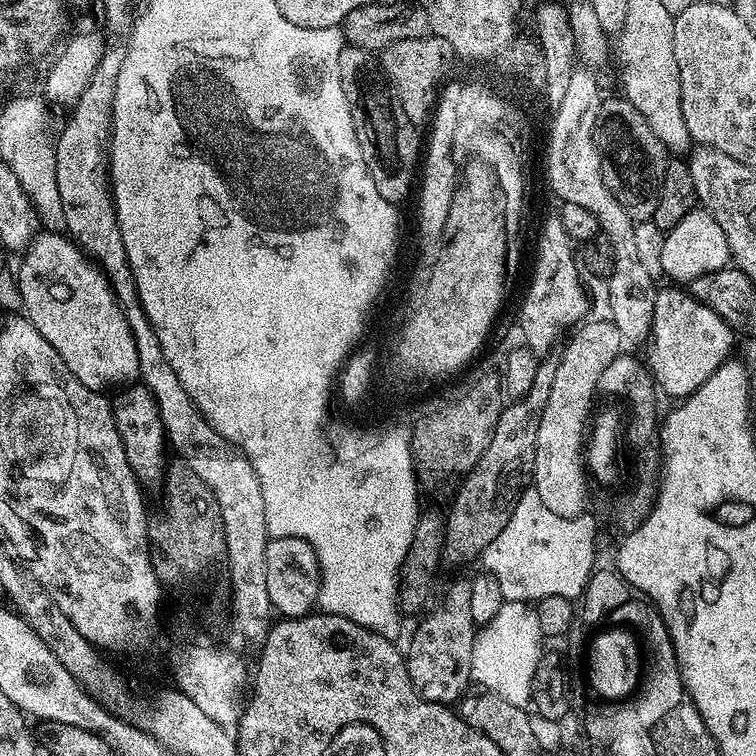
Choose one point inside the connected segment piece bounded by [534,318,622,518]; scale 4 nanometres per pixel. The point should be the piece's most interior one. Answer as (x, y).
(560, 451)

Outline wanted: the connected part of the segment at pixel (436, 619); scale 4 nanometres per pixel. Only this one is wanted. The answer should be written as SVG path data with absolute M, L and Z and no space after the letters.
M467 579L454 581L445 590L440 605L423 617L425 620L417 626L412 641L406 647L410 682L424 700L455 705L469 691L468 684L473 683L472 651L478 625L470 614L471 593L472 585Z

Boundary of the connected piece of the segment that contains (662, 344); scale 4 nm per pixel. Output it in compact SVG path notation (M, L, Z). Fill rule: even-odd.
M661 287L656 294L650 337L652 349L646 364L655 387L663 395L665 392L675 398L687 398L733 355L732 343L737 333L708 304L698 302L679 287L667 287Z

